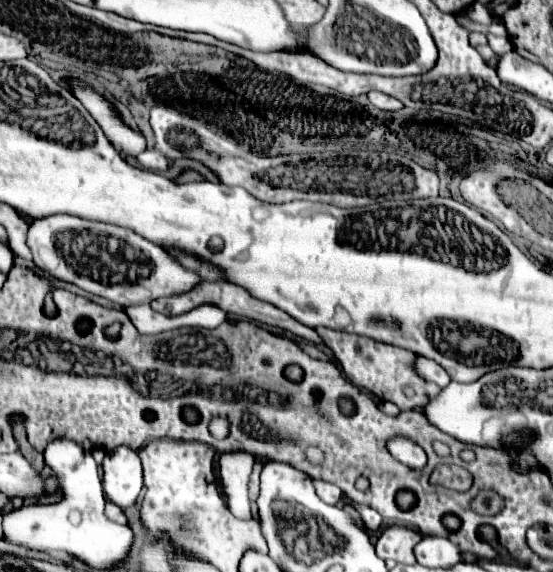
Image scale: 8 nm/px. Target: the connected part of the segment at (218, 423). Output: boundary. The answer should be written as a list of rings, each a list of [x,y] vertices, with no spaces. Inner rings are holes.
[[[223,416],[215,417],[209,425],[212,436],[216,439],[225,439],[229,433],[229,423]]]

